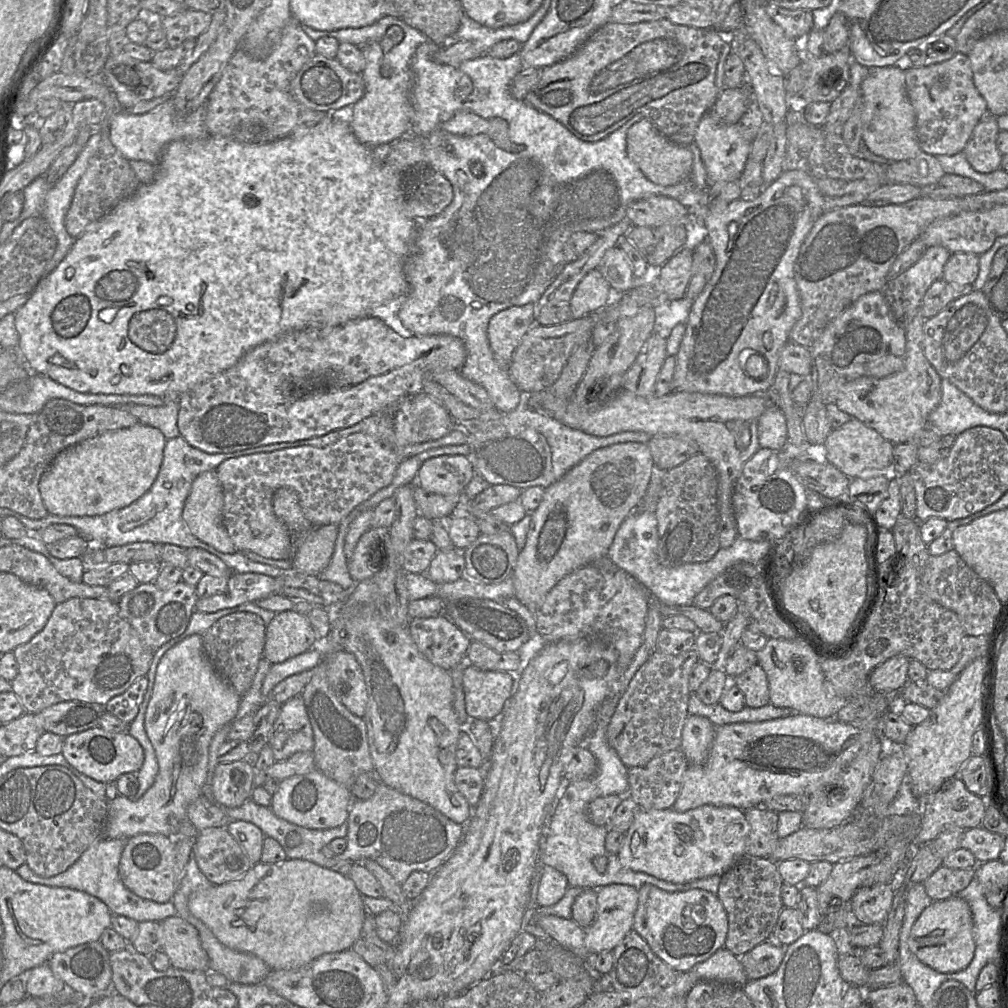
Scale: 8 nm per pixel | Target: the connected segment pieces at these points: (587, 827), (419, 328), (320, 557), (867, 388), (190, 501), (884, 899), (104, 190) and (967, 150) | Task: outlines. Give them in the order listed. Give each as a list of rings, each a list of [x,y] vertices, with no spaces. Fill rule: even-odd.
[[[594,722],[593,730],[585,740],[585,746],[596,757],[598,770],[594,776],[584,780],[568,782],[563,777],[562,793],[555,810],[550,818],[546,834],[541,839],[541,864],[549,865],[563,873],[569,886],[599,889],[610,884],[625,884],[640,888],[644,884],[650,884],[666,892],[683,892],[692,889],[702,889],[717,896],[721,876],[713,875],[696,879],[682,884],[674,884],[660,880],[654,876],[635,872],[621,865],[618,855],[609,853],[605,848],[605,839],[608,826],[597,826],[587,817],[587,805],[594,799],[607,795],[627,795],[629,789],[628,767],[621,761],[617,752],[609,745],[607,739],[607,723],[599,726]],[[596,856],[607,857],[607,868],[604,872],[598,872],[593,865]]]
[[[428,40],[420,44],[414,53],[412,61],[413,88],[412,88],[412,104],[414,107],[413,119],[410,123],[410,134],[419,136],[425,139],[425,157],[429,168],[441,173],[451,184],[453,189],[453,199],[441,213],[429,218],[425,221],[418,222],[418,232],[413,242],[411,251],[404,264],[404,273],[408,283],[408,292],[402,298],[399,317],[404,328],[414,336],[429,336],[429,335],[449,335],[460,339],[466,349],[466,359],[459,370],[461,375],[482,386],[493,401],[494,407],[503,416],[500,423],[494,428],[486,432],[478,432],[468,434],[467,444],[470,446],[470,454],[466,458],[472,463],[475,471],[480,474],[490,485],[511,485],[521,490],[540,486],[548,488],[550,485],[562,478],[571,468],[579,464],[584,458],[592,452],[611,446],[618,443],[645,443],[647,444],[652,438],[644,432],[627,431],[621,432],[606,437],[597,437],[587,434],[580,430],[572,429],[560,421],[553,418],[543,410],[535,410],[526,405],[521,405],[524,402],[524,394],[517,388],[508,374],[508,367],[501,367],[494,359],[488,342],[488,324],[490,319],[498,312],[510,307],[524,306],[526,304],[534,304],[542,296],[544,291],[553,283],[557,276],[562,272],[568,263],[564,255],[564,247],[567,240],[576,232],[602,232],[620,221],[626,219],[627,207],[638,200],[648,198],[650,196],[665,196],[679,200],[686,193],[684,183],[675,185],[658,185],[648,180],[638,166],[627,155],[627,133],[630,128],[637,122],[643,119],[642,115],[636,115],[626,122],[619,129],[611,133],[606,138],[597,142],[586,142],[577,138],[561,123],[556,121],[551,116],[538,111],[529,105],[525,100],[518,100],[511,94],[511,84],[518,73],[522,71],[520,53],[517,52],[512,56],[504,59],[491,57],[488,54],[469,59],[461,62],[459,65],[448,65],[438,63],[434,56],[439,50],[439,45],[432,40]],[[468,110],[483,119],[501,118],[508,124],[508,140],[507,144],[501,144],[501,148],[495,144],[495,140],[487,134],[481,133],[472,136],[460,136],[449,133],[442,129],[441,125],[450,120],[458,111]]]
[[[291,487],[277,489],[272,497],[272,507],[277,518],[287,527],[292,542],[292,570],[305,575],[319,576],[328,566],[338,535],[338,526],[312,525],[304,516],[296,491]]]
[[[918,312],[905,328],[905,364],[902,370],[883,378],[861,376],[853,379],[841,387],[834,401],[841,411],[876,430],[894,445],[907,442],[917,431],[926,427],[929,415],[941,400],[942,378],[923,351],[925,320]]]
[[[216,470],[199,474],[193,481],[189,495],[185,501],[182,518],[190,532],[204,543],[216,550],[232,554],[237,552],[223,524],[223,491]]]
[[[878,883],[859,888],[851,899],[851,910],[859,923],[883,925],[895,896],[895,887],[890,883]]]
[[[102,136],[98,151],[90,159],[87,170],[76,185],[73,199],[65,216],[67,232],[70,236],[78,238],[89,224],[99,220],[120,202],[133,195],[141,184],[129,160],[107,136]]]
[[[989,114],[975,126],[962,151],[975,171],[991,173],[1000,168],[1003,155],[996,145],[999,131],[996,117]]]

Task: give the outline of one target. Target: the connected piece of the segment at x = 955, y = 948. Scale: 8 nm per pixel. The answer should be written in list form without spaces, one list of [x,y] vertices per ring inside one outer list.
[[[957,895],[943,901],[934,901],[912,926],[908,945],[921,962],[940,973],[964,970],[971,963],[976,948],[973,917],[967,901]]]

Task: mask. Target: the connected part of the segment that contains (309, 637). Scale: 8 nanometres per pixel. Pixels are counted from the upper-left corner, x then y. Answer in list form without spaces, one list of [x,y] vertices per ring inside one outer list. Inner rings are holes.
[[[286,610],[276,613],[266,626],[263,657],[271,664],[281,663],[317,646],[319,642],[306,615]]]

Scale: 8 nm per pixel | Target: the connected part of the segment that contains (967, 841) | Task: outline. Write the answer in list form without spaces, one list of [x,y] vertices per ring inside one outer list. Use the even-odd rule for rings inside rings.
[[[976,827],[964,832],[960,847],[969,850],[978,863],[999,859],[1005,837]]]

